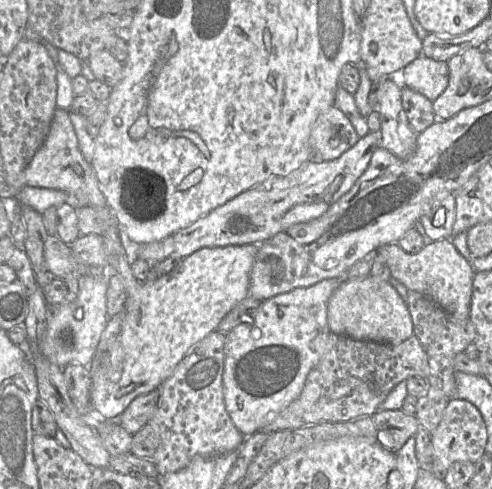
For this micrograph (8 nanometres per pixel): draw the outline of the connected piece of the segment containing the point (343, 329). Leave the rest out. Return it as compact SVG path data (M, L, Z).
M370 276L344 282L332 294L327 308L332 333L354 340L399 345L413 335L413 323L407 303L389 281Z

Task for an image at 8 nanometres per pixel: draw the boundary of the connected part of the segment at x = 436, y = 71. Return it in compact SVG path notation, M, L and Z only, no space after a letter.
M421 54L401 71L400 82L434 101L449 83L447 61L436 61Z

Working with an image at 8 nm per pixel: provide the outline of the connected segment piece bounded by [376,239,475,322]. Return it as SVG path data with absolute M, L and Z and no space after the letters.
M441 239L425 245L418 253L408 254L397 243L380 247L378 255L387 263L391 277L401 282L408 290L430 298L456 322L469 320L472 283L475 272L450 239Z

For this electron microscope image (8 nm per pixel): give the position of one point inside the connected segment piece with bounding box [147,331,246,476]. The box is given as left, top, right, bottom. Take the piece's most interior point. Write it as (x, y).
(191, 420)

